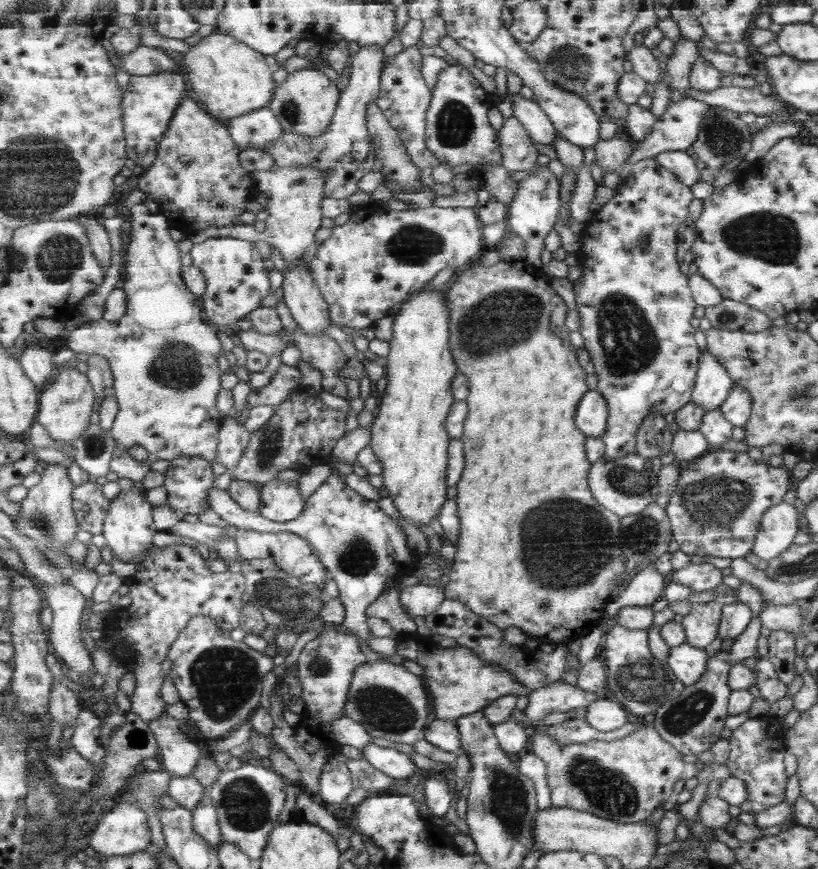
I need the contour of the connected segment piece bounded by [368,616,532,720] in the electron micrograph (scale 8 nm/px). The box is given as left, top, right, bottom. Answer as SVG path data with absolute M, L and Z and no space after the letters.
M369 617L368 623L372 627L375 636L398 637L400 648L398 654L406 660L414 660L424 667L424 676L428 681L428 687L432 689L436 718L440 720L458 720L466 715L484 711L495 700L508 695L527 696L532 692L524 681L516 680L516 675L512 671L492 663L484 661L478 652L472 648L460 644L455 647L442 647L434 641L422 642L418 634L396 632L390 620L384 617Z

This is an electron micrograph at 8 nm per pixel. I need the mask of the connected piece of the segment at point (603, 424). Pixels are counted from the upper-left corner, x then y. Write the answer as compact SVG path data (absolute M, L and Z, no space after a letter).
M592 390L580 404L580 428L590 436L603 438L609 426L611 406L602 392Z

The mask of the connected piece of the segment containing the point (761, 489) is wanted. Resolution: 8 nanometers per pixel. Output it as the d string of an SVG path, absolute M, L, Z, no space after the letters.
M711 447L707 454L684 466L678 490L674 492L666 508L681 550L690 556L698 554L731 559L746 557L752 552L762 514L771 506L782 502L790 486L789 478L784 464L775 467L768 464L767 460L759 462L750 458L748 451L738 452Z

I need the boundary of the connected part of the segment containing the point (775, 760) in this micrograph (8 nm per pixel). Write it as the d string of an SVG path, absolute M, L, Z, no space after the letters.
M772 716L750 717L732 731L730 758L726 765L732 777L742 780L748 788L748 801L740 807L742 812L755 816L766 808L777 806L785 800L787 776L784 758L786 755L784 732L780 722Z

